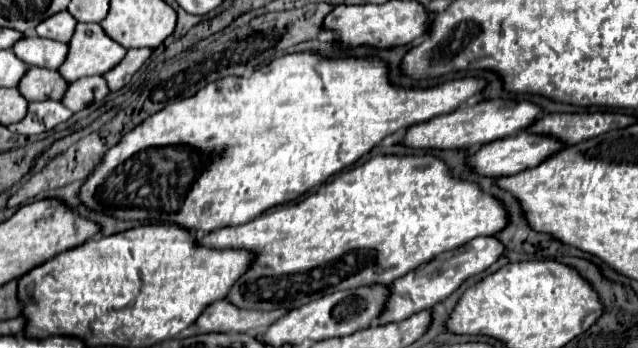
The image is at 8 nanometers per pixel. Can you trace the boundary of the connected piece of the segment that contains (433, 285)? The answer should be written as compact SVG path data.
M480 236L470 240L466 246L460 246L456 250L448 250L446 254L438 254L438 258L432 258L430 262L424 262L418 266L418 270L412 270L410 274L394 280L390 284L390 310L382 314L378 324L388 322L400 322L410 318L416 312L432 308L436 302L450 296L466 278L486 270L490 264L494 264L504 252L502 242L498 242L494 236Z

